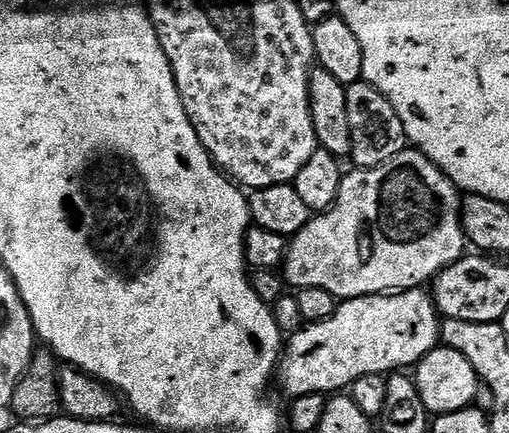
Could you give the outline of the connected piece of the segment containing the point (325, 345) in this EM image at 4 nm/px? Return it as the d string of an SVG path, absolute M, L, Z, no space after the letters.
M415 289L388 295L369 295L339 302L336 313L319 323L306 323L295 335L285 340L276 372L290 397L325 395L341 392L360 377L389 376L413 368L440 343L440 316L433 298L425 290Z

